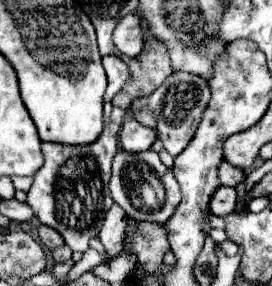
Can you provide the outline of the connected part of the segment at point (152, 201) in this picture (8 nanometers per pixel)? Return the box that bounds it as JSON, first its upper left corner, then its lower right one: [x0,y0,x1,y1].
[110,150,180,222]

